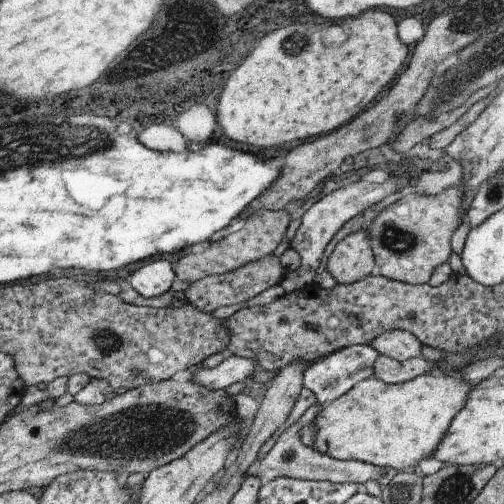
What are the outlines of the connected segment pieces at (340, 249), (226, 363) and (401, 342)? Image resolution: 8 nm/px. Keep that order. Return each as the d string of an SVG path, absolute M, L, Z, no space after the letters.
M361 229L338 242L326 269L337 285L351 285L375 273L374 252L368 231Z
M228 354L214 368L198 365L192 369L190 381L210 390L226 390L230 385L242 383L257 367L256 360Z
M405 330L384 332L369 344L376 348L380 355L400 362L410 360L410 358L418 358L418 356L422 355L422 345L418 338L412 332Z

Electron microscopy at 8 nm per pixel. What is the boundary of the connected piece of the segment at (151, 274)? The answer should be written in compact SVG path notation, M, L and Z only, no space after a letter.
M160 259L148 262L133 273L125 272L124 277L138 294L152 298L171 290L176 275L170 262Z

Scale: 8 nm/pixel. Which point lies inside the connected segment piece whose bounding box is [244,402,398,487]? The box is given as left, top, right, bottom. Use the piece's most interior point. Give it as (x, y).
(288, 457)

